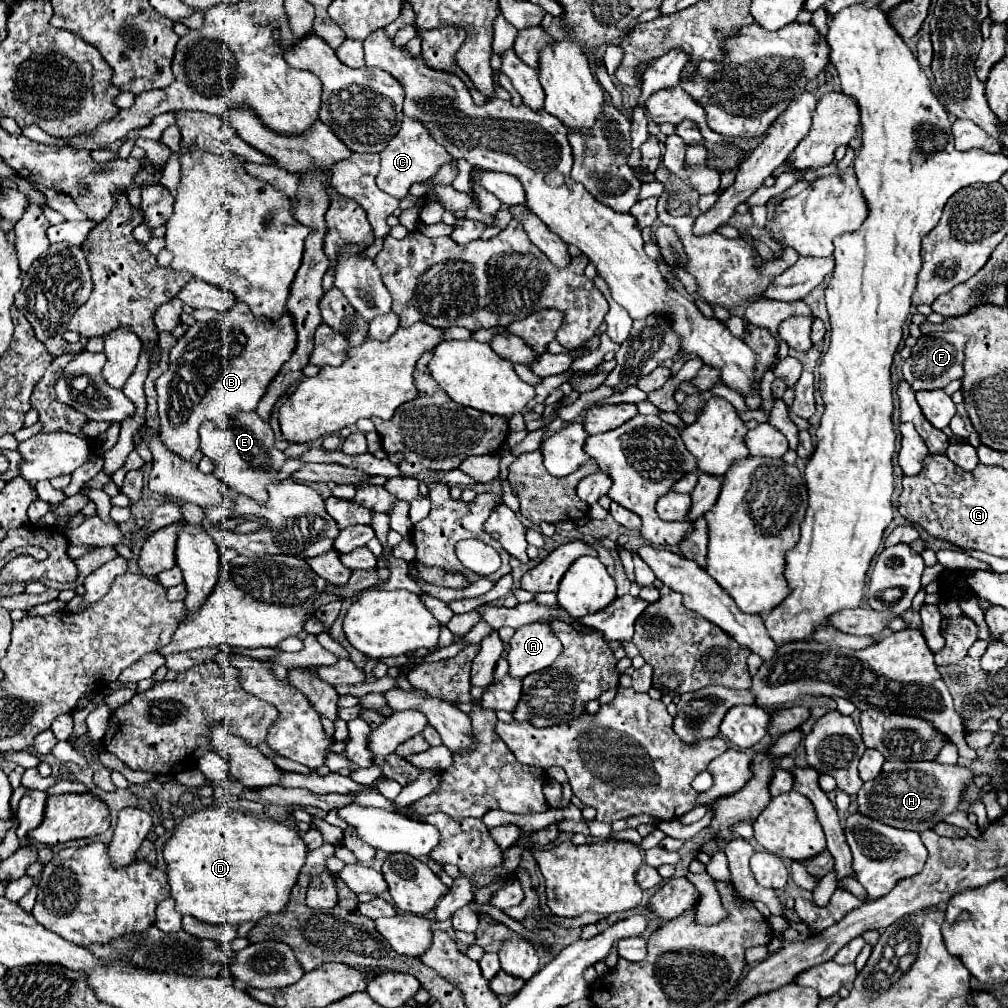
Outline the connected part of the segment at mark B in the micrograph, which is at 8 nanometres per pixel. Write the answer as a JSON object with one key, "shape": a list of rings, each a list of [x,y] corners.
{"shape":[[[235,304],[229,312],[211,322],[195,322],[169,352],[169,370],[155,380],[159,398],[161,438],[185,460],[199,450],[199,426],[205,420],[225,426],[225,420],[239,410],[255,410],[269,382],[291,358],[297,346],[293,318],[285,312],[277,322],[253,316],[249,306]]]}

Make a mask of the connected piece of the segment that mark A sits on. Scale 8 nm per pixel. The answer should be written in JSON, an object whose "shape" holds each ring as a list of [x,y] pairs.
{"shape":[[[533,622],[515,630],[507,654],[509,674],[525,678],[553,664],[563,646],[547,622]]]}

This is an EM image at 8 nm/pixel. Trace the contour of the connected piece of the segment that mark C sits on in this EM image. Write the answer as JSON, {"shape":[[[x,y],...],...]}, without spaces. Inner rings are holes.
{"shape":[[[405,116],[399,134],[387,144],[387,148],[379,156],[381,156],[381,170],[377,174],[377,186],[397,200],[403,199],[414,183],[431,182],[435,172],[443,164],[453,162],[451,154],[445,152],[445,148],[439,142],[435,142],[433,136],[429,136],[429,130],[409,116]]]}

